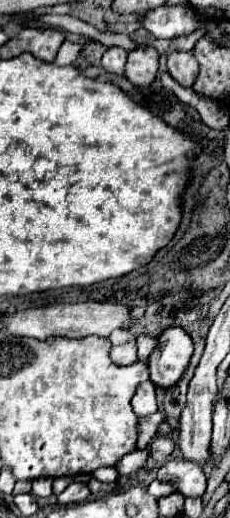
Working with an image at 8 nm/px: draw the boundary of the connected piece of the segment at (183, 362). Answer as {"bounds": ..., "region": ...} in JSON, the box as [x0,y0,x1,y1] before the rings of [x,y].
{"bounds":[149,327,193,389],"region":[[[169,327],[161,337],[157,349],[149,357],[151,381],[163,389],[175,387],[193,355],[193,341],[181,327]]]}

